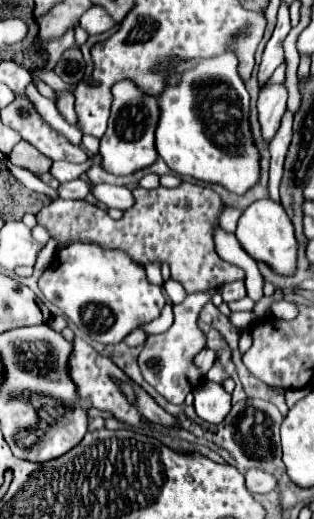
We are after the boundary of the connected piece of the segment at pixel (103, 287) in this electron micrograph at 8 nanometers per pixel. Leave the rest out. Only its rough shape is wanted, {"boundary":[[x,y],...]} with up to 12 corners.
{"boundary":[[61,249],[39,289],[81,333],[123,341],[165,307],[123,251]]}

